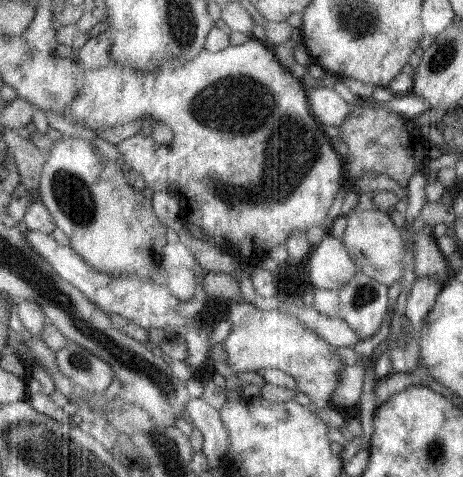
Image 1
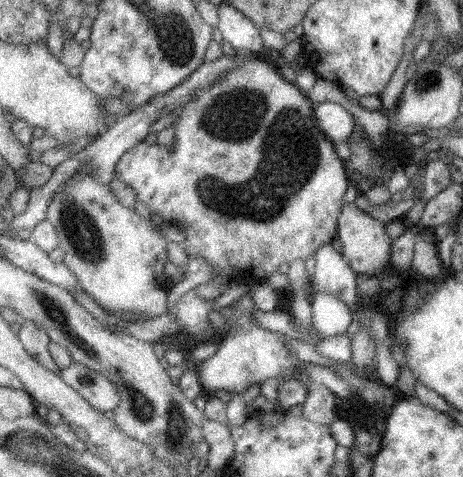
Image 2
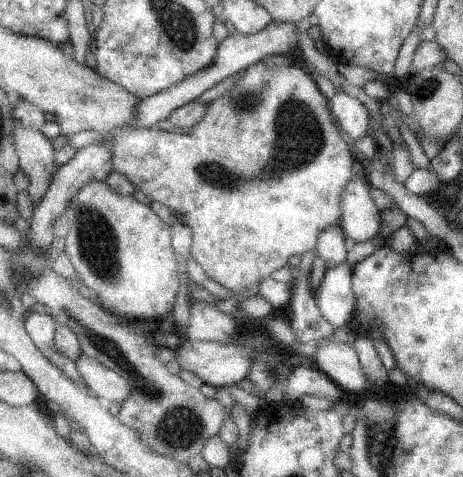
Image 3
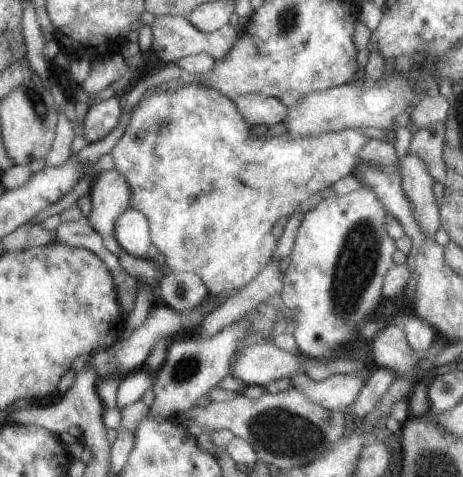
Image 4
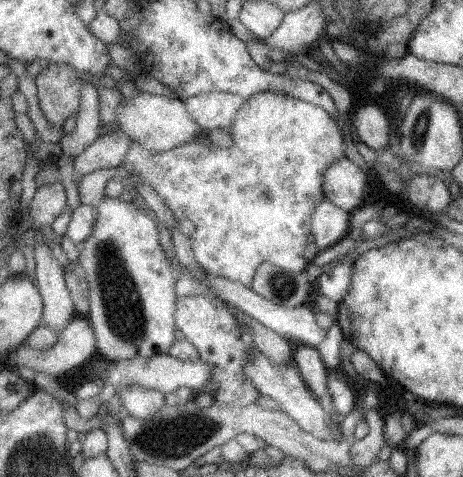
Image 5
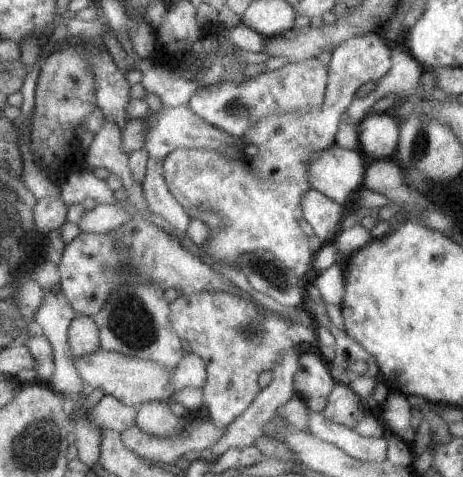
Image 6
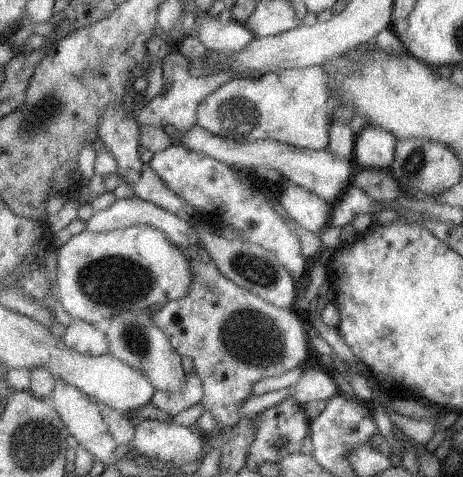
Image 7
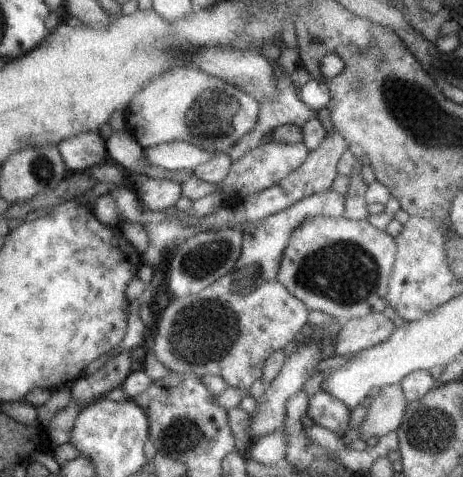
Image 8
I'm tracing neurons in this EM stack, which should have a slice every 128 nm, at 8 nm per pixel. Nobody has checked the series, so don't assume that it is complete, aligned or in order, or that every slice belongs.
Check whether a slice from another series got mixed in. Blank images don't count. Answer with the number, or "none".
none

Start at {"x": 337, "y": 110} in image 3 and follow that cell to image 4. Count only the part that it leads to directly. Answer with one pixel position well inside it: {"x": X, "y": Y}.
{"x": 102, "y": 117}

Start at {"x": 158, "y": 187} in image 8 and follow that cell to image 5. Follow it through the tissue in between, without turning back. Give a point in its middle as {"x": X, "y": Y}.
{"x": 330, "y": 225}

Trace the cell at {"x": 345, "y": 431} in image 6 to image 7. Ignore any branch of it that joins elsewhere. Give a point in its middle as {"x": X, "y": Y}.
{"x": 368, "y": 463}

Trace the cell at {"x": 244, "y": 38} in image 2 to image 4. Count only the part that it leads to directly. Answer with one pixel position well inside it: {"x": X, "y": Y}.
{"x": 208, "y": 17}

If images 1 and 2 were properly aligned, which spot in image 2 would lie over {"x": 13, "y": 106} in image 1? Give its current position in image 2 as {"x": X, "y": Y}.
{"x": 8, "y": 121}

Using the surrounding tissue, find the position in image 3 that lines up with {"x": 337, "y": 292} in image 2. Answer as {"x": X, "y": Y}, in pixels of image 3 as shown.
{"x": 339, "y": 282}

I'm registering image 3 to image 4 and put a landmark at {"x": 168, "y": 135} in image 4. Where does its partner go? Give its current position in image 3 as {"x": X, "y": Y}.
{"x": 294, "y": 135}

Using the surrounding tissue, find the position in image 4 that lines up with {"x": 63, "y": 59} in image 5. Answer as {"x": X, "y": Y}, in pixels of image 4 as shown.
{"x": 399, "y": 59}

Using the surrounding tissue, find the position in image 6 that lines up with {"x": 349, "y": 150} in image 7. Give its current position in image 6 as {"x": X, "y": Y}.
{"x": 354, "y": 146}

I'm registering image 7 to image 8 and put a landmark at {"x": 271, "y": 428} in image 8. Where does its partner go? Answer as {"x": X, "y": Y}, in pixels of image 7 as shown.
{"x": 189, "y": 434}

